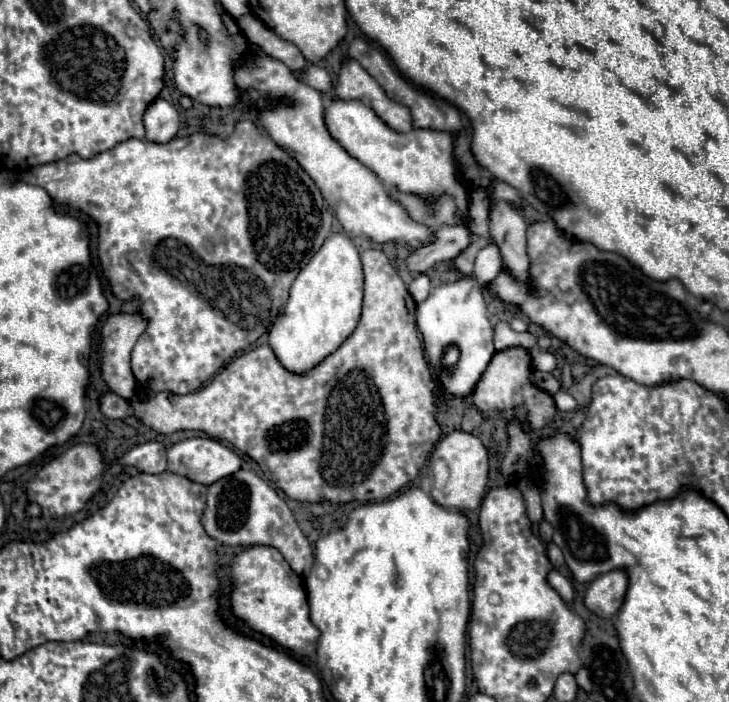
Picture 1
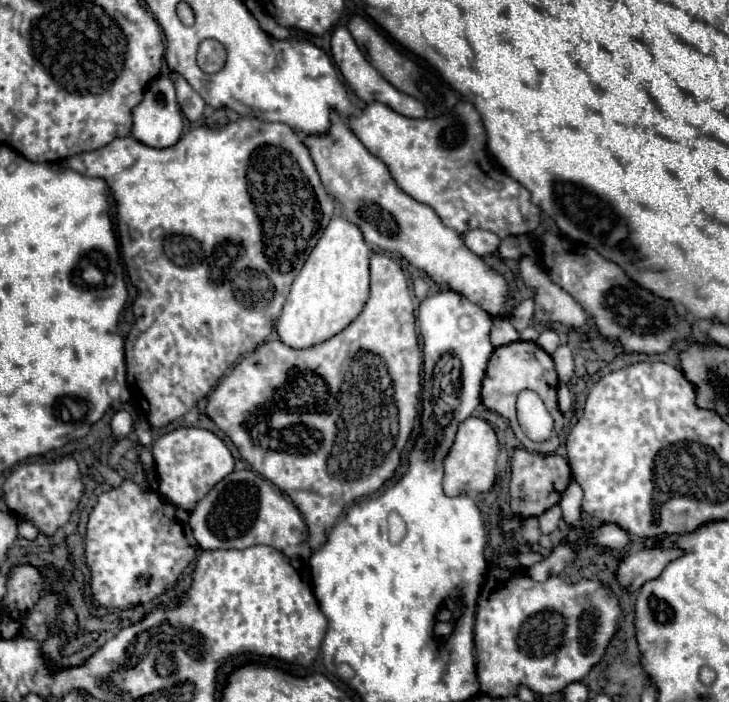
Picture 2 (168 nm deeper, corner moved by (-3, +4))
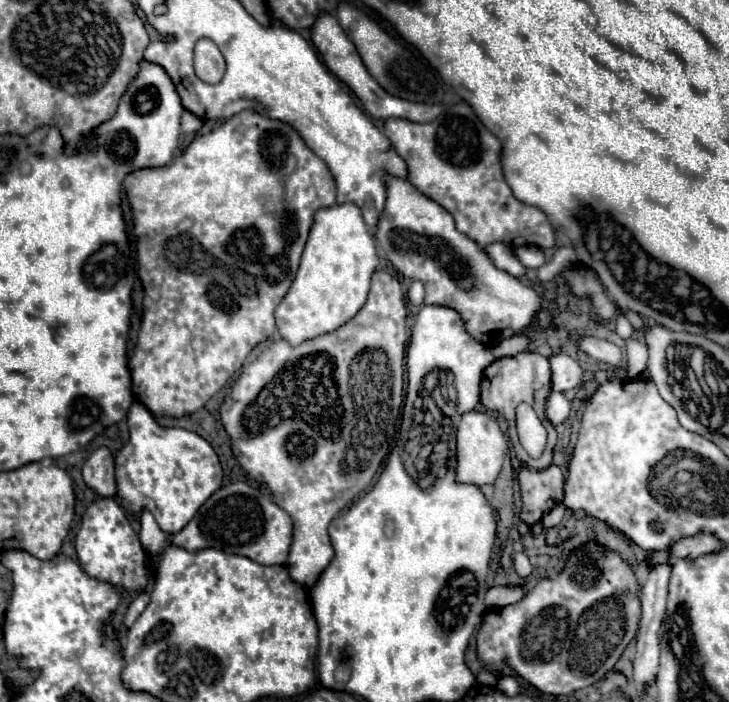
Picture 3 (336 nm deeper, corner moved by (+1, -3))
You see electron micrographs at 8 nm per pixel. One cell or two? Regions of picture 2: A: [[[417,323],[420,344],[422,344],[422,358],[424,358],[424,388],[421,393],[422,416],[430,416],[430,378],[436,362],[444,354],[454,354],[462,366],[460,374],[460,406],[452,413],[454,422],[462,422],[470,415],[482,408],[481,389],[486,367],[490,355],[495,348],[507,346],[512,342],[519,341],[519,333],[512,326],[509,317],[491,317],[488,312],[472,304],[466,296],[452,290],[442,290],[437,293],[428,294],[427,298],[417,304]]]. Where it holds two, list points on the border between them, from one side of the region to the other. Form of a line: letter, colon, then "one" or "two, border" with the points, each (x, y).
A: two, border (493, 317), (489, 337), (490, 342), (495, 347)

